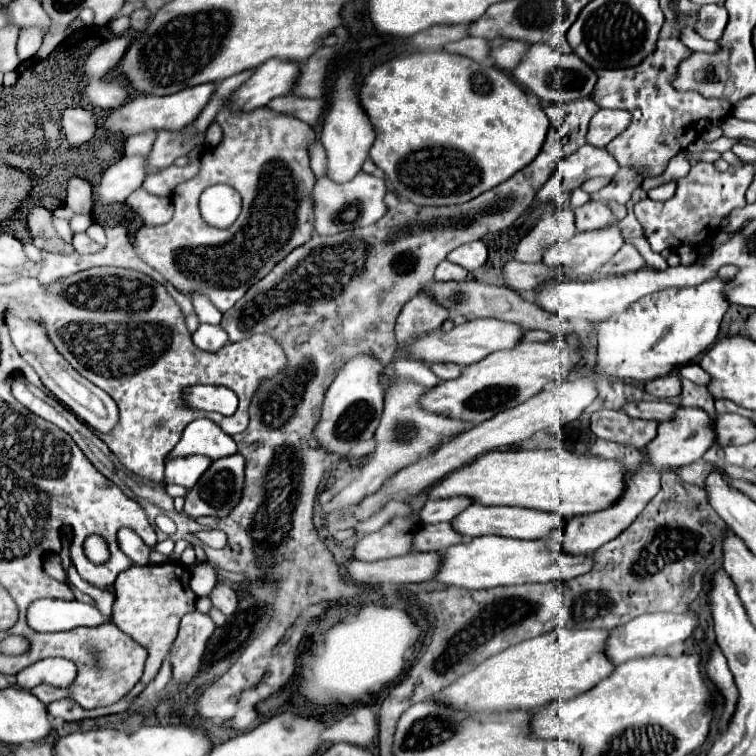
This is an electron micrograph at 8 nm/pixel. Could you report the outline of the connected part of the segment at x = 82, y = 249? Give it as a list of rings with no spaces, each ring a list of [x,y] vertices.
[[[75,233],[71,245],[73,245],[73,249],[77,253],[95,253],[95,251],[101,249],[101,245],[97,245],[95,241],[91,241],[85,233]]]

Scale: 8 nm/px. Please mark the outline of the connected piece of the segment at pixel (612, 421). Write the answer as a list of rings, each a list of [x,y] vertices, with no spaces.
[[[597,411],[591,415],[591,431],[607,441],[643,449],[657,435],[657,421],[633,419],[623,411]]]

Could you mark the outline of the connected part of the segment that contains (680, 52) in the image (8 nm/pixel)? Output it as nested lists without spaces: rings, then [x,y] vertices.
[[[671,35],[657,41],[657,51],[649,55],[641,65],[629,69],[597,69],[597,83],[591,91],[591,99],[605,109],[625,109],[631,113],[633,121],[625,133],[613,139],[605,149],[617,159],[621,167],[643,169],[649,177],[665,171],[665,147],[687,149],[695,139],[703,135],[709,125],[719,123],[727,113],[731,113],[729,101],[701,97],[693,91],[673,89],[673,77],[677,75],[677,65],[685,61],[693,51],[683,45],[681,37]]]

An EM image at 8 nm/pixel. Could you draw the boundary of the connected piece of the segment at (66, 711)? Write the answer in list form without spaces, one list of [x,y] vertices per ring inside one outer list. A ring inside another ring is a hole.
[[[59,699],[53,701],[51,705],[47,705],[47,711],[51,717],[61,717],[65,721],[81,721],[87,717],[101,717],[101,715],[111,715],[107,713],[107,709],[81,709],[79,705],[75,705],[75,701],[71,699]]]

